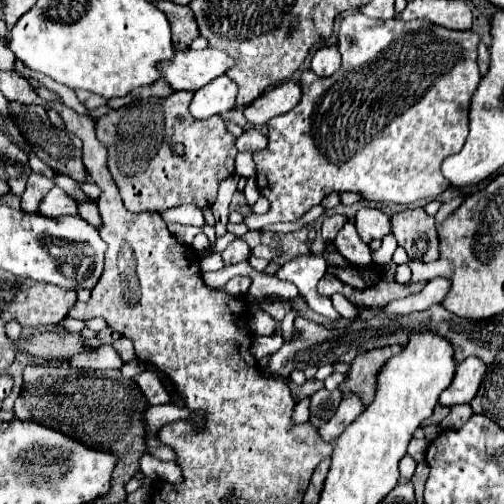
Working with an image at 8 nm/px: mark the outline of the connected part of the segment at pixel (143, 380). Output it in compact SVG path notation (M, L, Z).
M147 369L147 371L139 373L139 375L135 377L135 381L137 381L137 385L141 387L143 395L147 397L147 401L149 401L151 405L171 403L171 395L169 395L169 391L167 391L167 387L165 387L165 383L161 381L161 377L159 377L157 371Z

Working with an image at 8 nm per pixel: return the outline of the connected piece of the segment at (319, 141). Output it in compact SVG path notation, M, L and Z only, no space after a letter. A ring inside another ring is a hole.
M351 13L343 19L343 69L339 69L335 75L319 79L313 71L305 71L301 75L301 101L295 109L289 113L283 113L279 117L273 117L267 127L269 127L269 145L267 149L253 153L253 159L257 163L257 185L263 197L269 199L271 209L265 215L253 215L245 219L249 229L263 229L265 225L271 223L287 223L299 219L303 213L307 213L313 205L319 205L323 197L327 197L333 191L353 191L361 195L365 201L387 201L387 203L413 203L417 199L429 199L441 195L447 187L449 181L441 175L441 161L457 151L461 151L467 133L469 133L469 103L473 97L473 91L477 89L481 75L477 67L477 45L479 45L479 35L473 31L451 31L445 27L437 27L429 21L401 21L399 17L381 21L381 19L371 19L363 13Z

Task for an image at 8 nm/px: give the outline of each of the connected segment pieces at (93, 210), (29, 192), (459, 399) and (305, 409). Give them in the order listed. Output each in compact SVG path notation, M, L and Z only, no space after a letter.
M79 203L79 215L91 223L93 227L101 227L101 217L99 217L99 209L95 203Z
M33 171L29 175L29 181L27 181L27 189L21 197L21 207L23 211L29 211L29 213L37 213L37 207L41 203L41 199L49 193L49 189L53 187L53 181L47 179L45 175Z
M469 357L463 363L457 365L453 383L449 389L445 389L439 397L441 405L461 405L461 403L471 403L473 395L477 395L477 389L481 385L481 379L485 377L487 365L477 359Z
M303 399L293 409L293 423L299 425L299 423L307 423L307 421L309 421L309 399Z

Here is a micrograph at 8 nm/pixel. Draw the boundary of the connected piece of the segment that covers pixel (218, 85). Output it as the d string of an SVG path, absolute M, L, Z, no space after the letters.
M227 75L213 79L209 85L195 91L191 101L191 115L195 119L207 119L211 115L223 115L235 107L237 83Z

